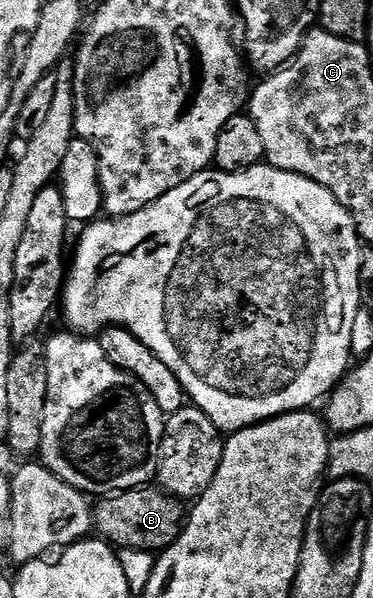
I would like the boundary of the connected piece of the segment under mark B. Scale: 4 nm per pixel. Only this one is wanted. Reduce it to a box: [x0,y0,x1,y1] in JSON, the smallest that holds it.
[93,485,184,553]

